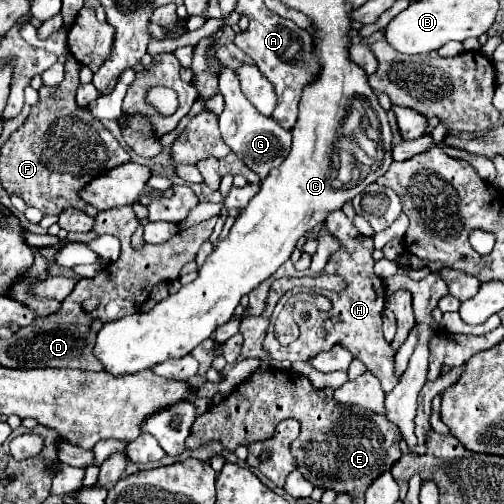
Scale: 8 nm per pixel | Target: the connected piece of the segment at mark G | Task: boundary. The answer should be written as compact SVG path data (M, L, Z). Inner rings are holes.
M226 68L220 72L220 94L224 96L224 112L218 116L218 128L222 134L224 144L244 160L244 164L254 170L260 180L268 176L268 172L284 162L284 156L290 152L290 130L284 130L280 124L276 124L272 118L262 116L240 92L240 82L234 74L234 70Z

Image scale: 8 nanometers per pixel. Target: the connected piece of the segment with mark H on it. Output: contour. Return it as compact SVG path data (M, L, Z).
M342 210L332 212L330 218L324 222L324 226L334 238L338 238L342 248L336 250L328 258L328 264L322 270L322 274L338 274L348 282L348 286L344 288L344 292L324 292L332 302L332 310L318 312L314 318L312 316L307 318L307 304L296 302L293 316L299 327L300 334L288 346L281 345L274 335L275 320L290 298L290 292L284 294L278 301L270 318L270 324L263 342L264 350L275 360L308 362L308 360L312 360L312 356L316 356L316 354L320 354L324 350L332 350L332 346L338 344L338 346L350 350L352 356L362 360L366 364L366 368L380 380L384 392L390 392L398 384L398 378L394 376L394 350L382 336L382 316L386 296L382 280L374 274L372 236L362 236L354 228L354 224L346 218L346 214Z

